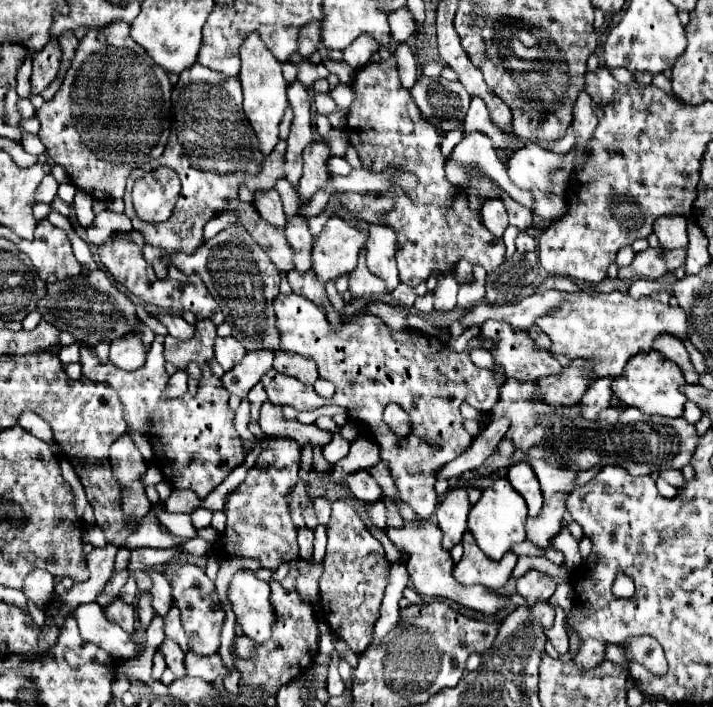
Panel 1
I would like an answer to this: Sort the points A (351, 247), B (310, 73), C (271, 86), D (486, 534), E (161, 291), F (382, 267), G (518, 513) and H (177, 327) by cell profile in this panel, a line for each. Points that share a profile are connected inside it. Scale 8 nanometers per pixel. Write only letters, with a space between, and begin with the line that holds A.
A
B
C
D G
E
F
H

